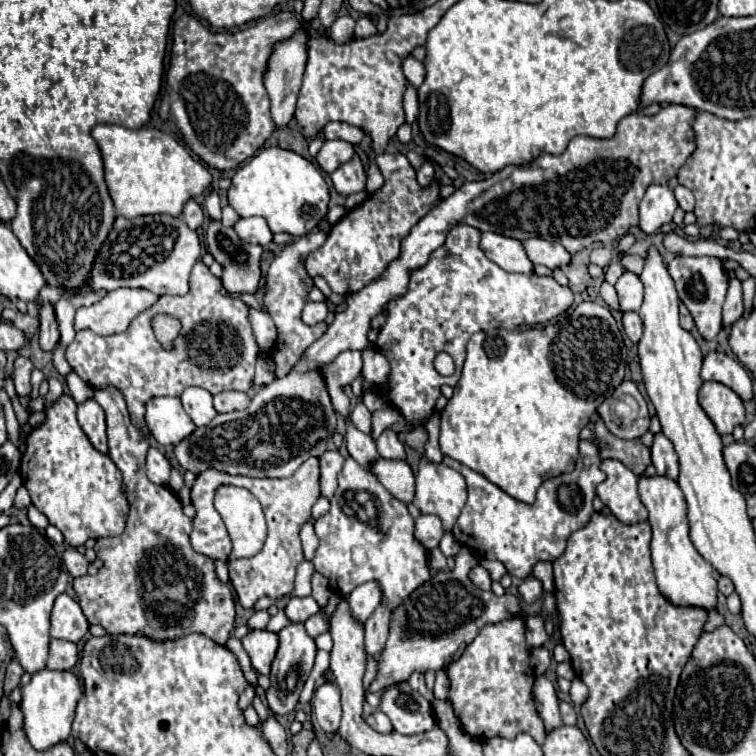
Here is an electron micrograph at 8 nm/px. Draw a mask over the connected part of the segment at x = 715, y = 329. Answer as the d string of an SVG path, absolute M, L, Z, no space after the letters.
M675 257L669 265L669 275L675 281L679 299L685 303L689 313L693 315L695 327L699 329L701 337L711 341L721 331L721 305L727 295L729 277L723 267L723 261L717 257Z

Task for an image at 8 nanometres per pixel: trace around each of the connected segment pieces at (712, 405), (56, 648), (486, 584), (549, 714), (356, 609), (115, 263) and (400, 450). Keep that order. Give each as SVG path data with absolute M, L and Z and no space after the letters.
M717 381L703 383L699 391L699 403L721 435L733 433L735 425L745 423L743 401L735 391L731 391L723 383Z
M51 639L51 649L49 649L49 669L73 669L79 661L79 647L73 641L63 641L63 639Z
M481 565L473 567L471 573L469 573L469 577L471 577L471 581L473 581L477 587L481 587L483 591L489 591L489 589L491 589L491 577L489 577L489 571L487 571L485 567L481 567Z
M539 675L535 679L533 697L535 697L535 703L537 703L539 717L545 723L545 729L553 731L553 729L561 727L563 721L561 721L561 715L559 715L559 699L557 699L553 683L545 675Z
M365 583L365 585L357 587L349 595L347 601L349 601L349 607L351 607L353 619L363 625L381 603L381 589L377 587L377 583Z
M145 215L137 219L117 217L109 239L101 247L101 255L97 255L97 267L93 267L93 287L113 291L119 287L143 287L153 291L155 295L185 295L189 291L189 273L195 261L201 255L199 235L187 227L181 217L171 215Z
M393 429L383 431L375 443L377 443L377 451L383 459L401 459L401 461L405 459L405 447L397 439L397 433Z

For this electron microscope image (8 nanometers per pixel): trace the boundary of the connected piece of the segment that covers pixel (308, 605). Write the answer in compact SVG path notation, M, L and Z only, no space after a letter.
M293 597L285 607L285 613L293 623L305 623L317 611L319 611L319 605L313 597Z

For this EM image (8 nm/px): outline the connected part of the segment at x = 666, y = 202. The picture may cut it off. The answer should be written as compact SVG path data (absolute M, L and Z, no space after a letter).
M651 185L639 205L639 229L647 235L671 223L677 209L677 199L669 187Z

